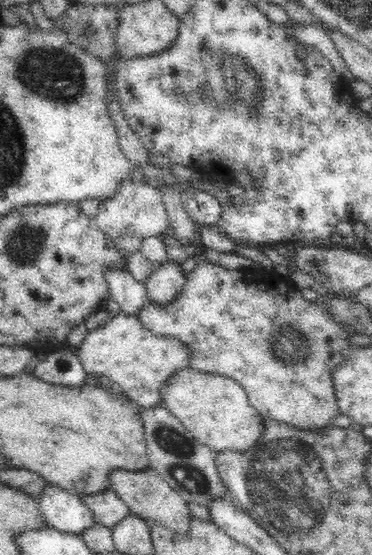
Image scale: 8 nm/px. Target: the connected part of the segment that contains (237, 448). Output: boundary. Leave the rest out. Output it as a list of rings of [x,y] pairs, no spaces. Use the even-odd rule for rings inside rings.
[[[194,367],[178,371],[162,389],[163,407],[202,445],[218,452],[247,452],[267,432],[261,414],[248,401],[243,386],[226,376],[202,373]]]

